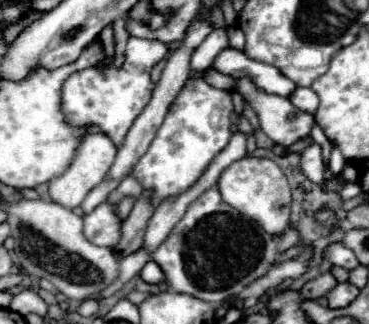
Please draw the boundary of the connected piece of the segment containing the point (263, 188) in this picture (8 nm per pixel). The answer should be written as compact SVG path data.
M245 156L237 162L233 162L217 182L217 188L221 190L223 202L239 210L241 214L253 218L267 234L281 236L285 228L289 228L289 212L291 212L291 188L281 172L281 168L269 160L269 158L251 158Z

